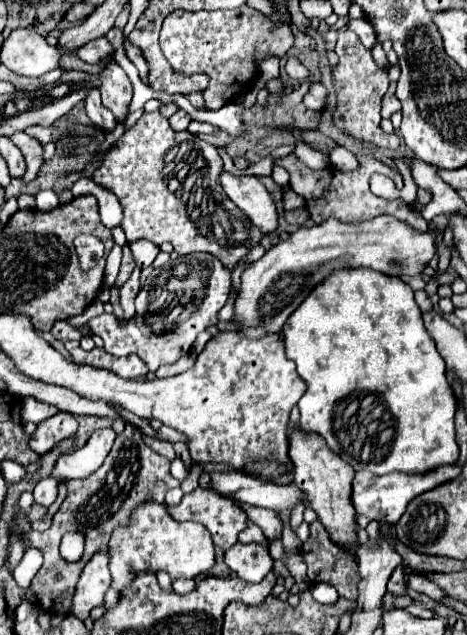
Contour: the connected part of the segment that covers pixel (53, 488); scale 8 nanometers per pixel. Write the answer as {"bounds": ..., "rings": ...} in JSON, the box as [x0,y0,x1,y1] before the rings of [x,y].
{"bounds":[34,478,58,506],"rings":[[[42,478],[34,488],[34,502],[42,506],[50,506],[58,496],[58,482],[54,478]]]}

